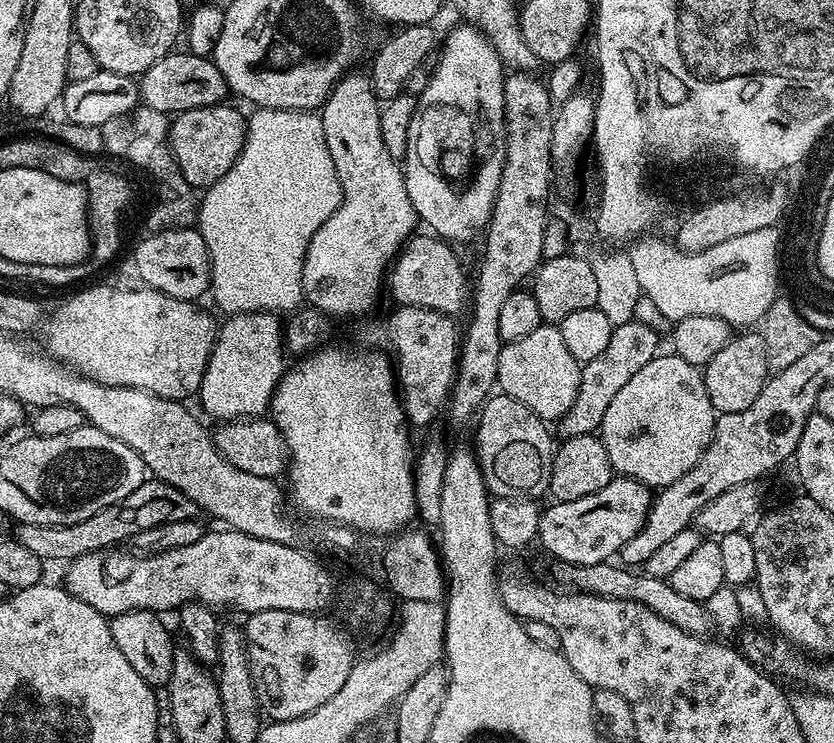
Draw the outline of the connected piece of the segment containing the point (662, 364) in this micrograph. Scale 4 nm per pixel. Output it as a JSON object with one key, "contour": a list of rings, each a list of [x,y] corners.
{"contour":[[[658,354],[622,390],[602,418],[598,435],[610,454],[616,476],[629,476],[647,488],[659,490],[678,482],[710,446],[716,408],[706,394],[704,373],[675,354]]]}

